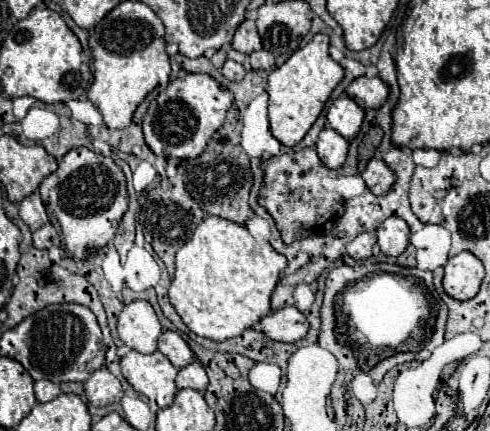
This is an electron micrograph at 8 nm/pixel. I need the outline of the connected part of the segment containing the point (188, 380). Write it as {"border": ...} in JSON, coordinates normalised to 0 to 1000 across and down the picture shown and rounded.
{"border":[[[394,840],[394,845],[365,858],[361,900],[390,900],[390,905],[402,905],[402,910],[422,905],[422,868],[418,868],[410,840]]]}

